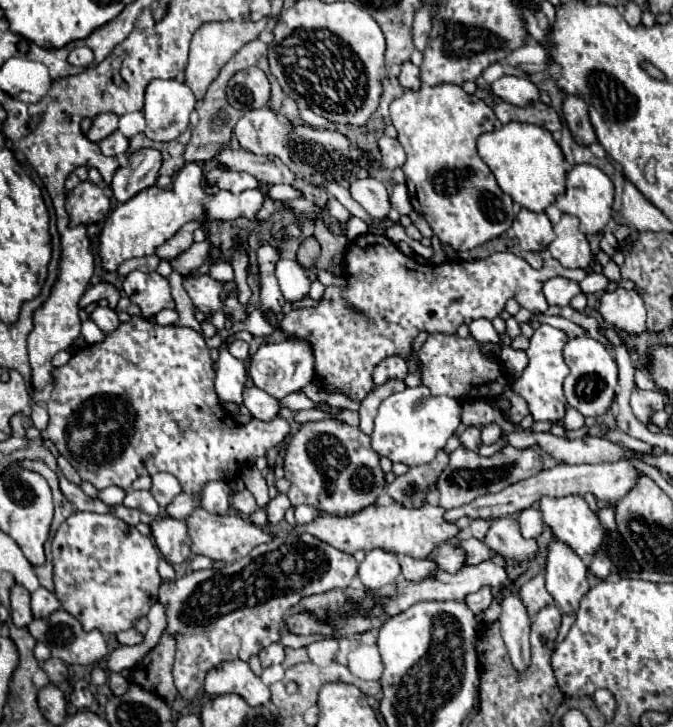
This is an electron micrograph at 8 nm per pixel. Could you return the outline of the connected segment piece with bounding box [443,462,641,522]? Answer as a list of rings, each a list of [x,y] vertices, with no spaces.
[[[613,462],[613,464],[583,464],[583,466],[571,466],[571,464],[557,464],[551,470],[541,470],[537,476],[527,478],[523,482],[517,482],[513,486],[507,486],[501,492],[495,494],[483,494],[479,498],[475,498],[469,504],[463,504],[459,508],[447,510],[443,518],[447,518],[447,522],[457,522],[461,516],[467,518],[485,518],[485,520],[493,520],[499,516],[513,516],[525,508],[531,508],[535,502],[539,502],[541,496],[551,496],[551,498],[559,498],[559,496],[569,496],[569,494],[579,494],[583,496],[585,492],[591,492],[595,498],[599,500],[619,500],[625,494],[629,494],[635,488],[635,482],[639,480],[641,470],[637,470],[633,464],[629,462]]]

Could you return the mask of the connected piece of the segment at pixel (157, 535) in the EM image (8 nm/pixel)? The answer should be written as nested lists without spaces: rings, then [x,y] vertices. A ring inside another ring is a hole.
[[[161,518],[149,524],[151,526],[151,536],[155,540],[155,546],[163,554],[163,558],[169,564],[185,562],[191,556],[191,540],[187,536],[187,526],[185,522],[173,520],[173,518]]]

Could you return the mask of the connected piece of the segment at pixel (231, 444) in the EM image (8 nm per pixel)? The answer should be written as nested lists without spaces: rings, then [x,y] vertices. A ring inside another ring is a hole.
[[[131,316],[129,322],[119,324],[115,332],[107,334],[107,338],[103,342],[99,342],[97,346],[87,346],[83,350],[77,350],[65,366],[53,370],[51,396],[49,396],[49,402],[47,402],[47,406],[49,406],[49,424],[41,432],[41,436],[47,438],[47,440],[51,440],[55,444],[55,448],[59,450],[59,454],[65,456],[71,462],[71,466],[79,472],[79,476],[83,480],[91,482],[97,490],[103,490],[107,486],[119,486],[123,490],[129,490],[131,484],[133,484],[133,480],[137,480],[139,476],[145,476],[145,474],[153,476],[157,472],[169,472],[169,474],[173,474],[179,480],[179,484],[181,484],[181,488],[183,488],[185,494],[199,494],[203,490],[203,486],[207,482],[215,480],[215,478],[217,480],[219,478],[231,478],[231,480],[237,478],[239,472],[243,470],[243,466],[255,462],[257,458],[265,458],[267,450],[273,448],[273,446],[277,446],[287,436],[287,432],[289,432],[289,424],[283,418],[273,418],[271,422],[251,420],[247,426],[237,424],[231,418],[231,414],[227,414],[225,408],[219,404],[217,394],[215,394],[215,388],[213,388],[213,380],[215,380],[215,370],[211,368],[211,356],[209,356],[209,350],[207,350],[205,340],[203,340],[201,334],[197,334],[195,330],[185,328],[185,326],[177,326],[177,324],[159,326],[155,320],[145,320],[141,316]]]

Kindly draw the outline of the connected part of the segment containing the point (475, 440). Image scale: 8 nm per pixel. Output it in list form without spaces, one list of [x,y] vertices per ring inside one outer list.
[[[467,428],[461,436],[459,436],[461,444],[471,450],[471,452],[479,452],[479,446],[481,446],[481,430],[479,428]]]

